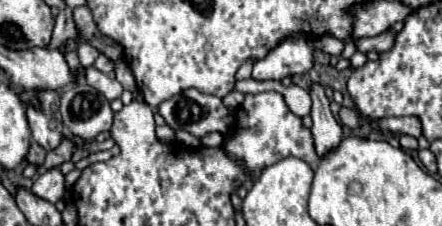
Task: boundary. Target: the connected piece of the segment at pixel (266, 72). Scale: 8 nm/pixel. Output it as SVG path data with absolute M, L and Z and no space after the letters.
M295 34L273 48L267 58L253 64L255 80L283 80L285 76L301 74L313 66L313 44L307 36Z

